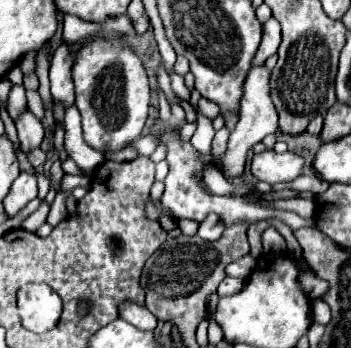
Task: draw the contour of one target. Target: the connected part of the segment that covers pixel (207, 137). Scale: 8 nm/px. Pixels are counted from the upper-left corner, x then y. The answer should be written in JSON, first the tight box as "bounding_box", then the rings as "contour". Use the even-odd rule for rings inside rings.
{"bounding_box":[192,112,214,154],"contour":[[[198,112],[198,130],[196,134],[192,136],[192,146],[202,152],[202,154],[208,154],[210,152],[210,144],[212,144],[212,138],[214,138],[214,128],[212,128],[212,120],[206,118],[204,114]]]}

